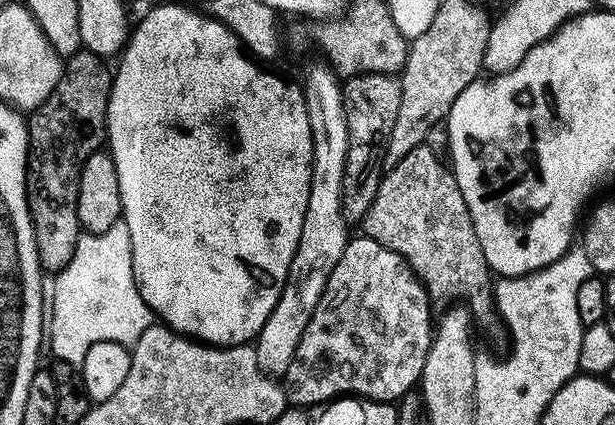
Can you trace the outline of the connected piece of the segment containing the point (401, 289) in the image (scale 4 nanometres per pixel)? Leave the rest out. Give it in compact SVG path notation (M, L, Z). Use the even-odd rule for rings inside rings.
M365 237L351 238L347 242L346 251L340 257L340 261L336 261L336 269L332 269L332 273L326 282L328 301L330 299L334 301L338 291L350 291L346 295L346 303L344 303L344 307L348 305L348 311L356 311L356 301L354 299L358 299L360 295L370 297L370 301L362 301L362 303L368 303L368 307L370 307L370 323L368 323L368 319L362 323L368 329L364 333L366 333L370 345L380 345L380 349L384 349L384 351L388 347L388 367L380 367L380 381L376 381L376 383L372 381L372 391L390 393L390 395L386 395L386 403L394 403L402 396L407 395L415 384L421 380L424 361L428 357L428 349L432 338L432 315L430 319L432 300L430 296L426 294L425 287L422 286L418 276L415 275L414 270L407 265L404 259L396 252L380 245L375 239ZM372 317L374 319L380 317L382 321L372 323Z

